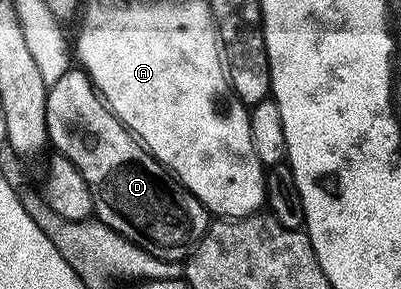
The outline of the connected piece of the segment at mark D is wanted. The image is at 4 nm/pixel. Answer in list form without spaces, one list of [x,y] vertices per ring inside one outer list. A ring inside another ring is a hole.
[[[71,69],[64,74],[64,77],[62,77],[60,81],[49,87],[47,93],[47,133],[49,135],[49,146],[53,149],[55,147],[56,150],[54,151],[57,152],[59,156],[67,158],[68,161],[83,174],[84,180],[88,183],[88,188],[92,193],[94,214],[98,222],[107,226],[108,229],[114,230],[120,237],[126,238],[129,242],[138,246],[140,250],[146,251],[152,257],[158,258],[164,263],[178,265],[190,258],[190,254],[193,253],[194,248],[197,247],[200,240],[206,236],[206,230],[208,230],[211,225],[212,216],[210,212],[206,210],[204,204],[202,204],[163,163],[156,161],[153,155],[138,142],[138,138],[114,116],[112,109],[102,99],[102,96],[98,94],[98,91],[94,88],[93,81],[90,80],[89,75],[87,75],[85,71],[81,69]]]

